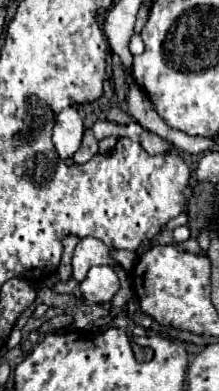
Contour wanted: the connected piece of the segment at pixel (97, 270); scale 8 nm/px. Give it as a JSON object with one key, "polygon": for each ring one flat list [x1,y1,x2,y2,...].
{"polygon":[[94,266,88,272,86,280,80,284,82,296,88,302,96,302,96,304,110,302,118,292,118,288,120,288,118,276,110,266]]}

